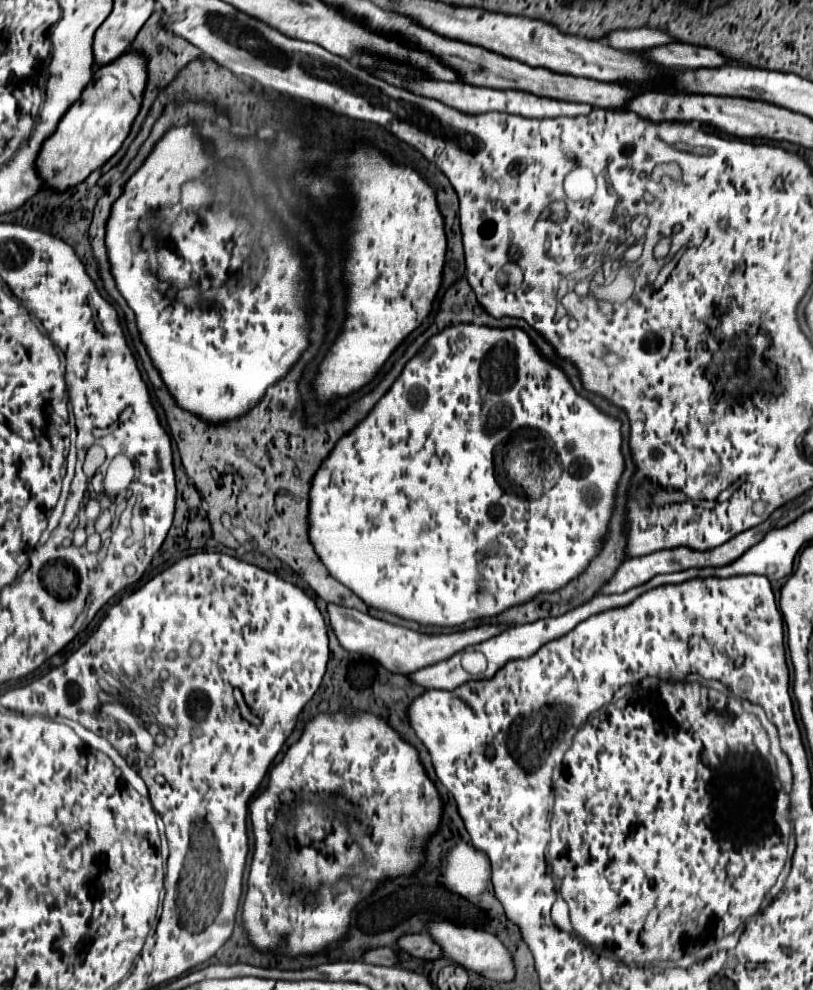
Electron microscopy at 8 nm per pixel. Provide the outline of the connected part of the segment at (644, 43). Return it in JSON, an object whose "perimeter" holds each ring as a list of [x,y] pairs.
{"perimeter":[[[632,29],[632,31],[614,31],[610,33],[608,41],[612,47],[620,51],[642,51],[654,45],[672,43],[672,37],[666,37],[666,33],[658,33],[654,29]]]}

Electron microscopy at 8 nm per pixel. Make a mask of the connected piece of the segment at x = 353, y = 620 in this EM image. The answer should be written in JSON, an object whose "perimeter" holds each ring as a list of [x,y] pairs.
{"perimeter":[[[328,603],[326,611],[328,611],[328,619],[330,619],[330,625],[332,625],[332,631],[338,639],[338,643],[348,653],[358,653],[358,655],[370,657],[370,659],[378,661],[384,669],[388,669],[390,673],[400,673],[400,675],[406,675],[406,673],[422,669],[426,665],[434,665],[438,661],[450,659],[454,653],[458,653],[470,645],[478,645],[478,643],[482,643],[482,641],[486,641],[486,639],[490,639],[506,629],[506,627],[496,627],[496,625],[480,625],[476,629],[458,631],[458,633],[424,635],[424,633],[412,631],[406,627],[390,625],[386,621],[380,621],[380,619],[374,619],[366,613],[360,613],[358,609],[342,607],[336,603]]]}

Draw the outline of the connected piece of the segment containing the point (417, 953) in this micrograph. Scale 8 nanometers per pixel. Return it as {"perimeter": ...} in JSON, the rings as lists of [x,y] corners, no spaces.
{"perimeter":[[[426,933],[402,935],[402,937],[398,937],[396,943],[398,943],[398,947],[402,951],[406,951],[412,957],[422,957],[422,959],[438,959],[438,957],[442,957],[442,951],[438,949],[438,945]]]}

